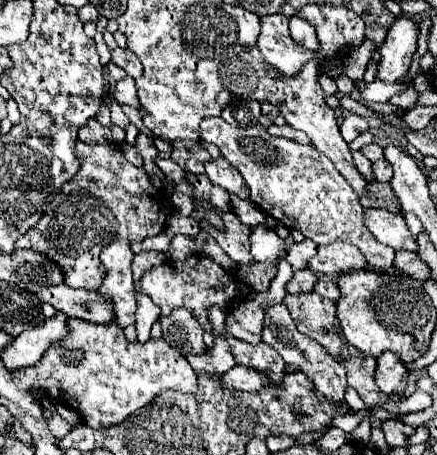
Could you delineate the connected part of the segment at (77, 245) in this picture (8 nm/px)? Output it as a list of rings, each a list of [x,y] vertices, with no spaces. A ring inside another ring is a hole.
[[[78,140],[76,156],[80,160],[78,174],[62,186],[42,220],[18,238],[16,248],[34,248],[50,256],[64,270],[70,288],[94,290],[102,282],[102,274],[96,274],[102,248],[120,238],[142,242],[148,236],[160,234],[169,209],[150,184],[146,170],[132,166],[116,144],[88,146]]]

